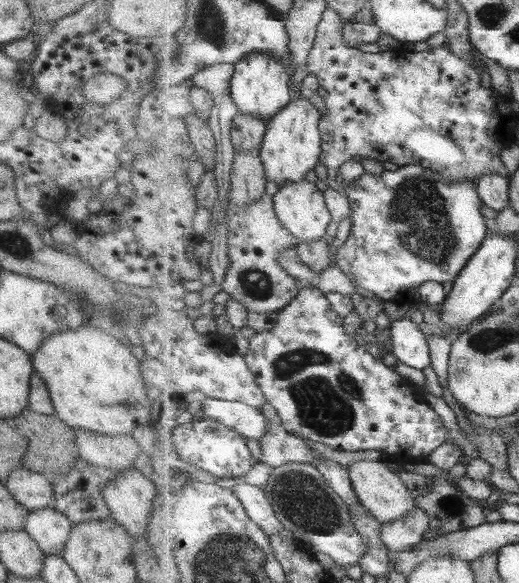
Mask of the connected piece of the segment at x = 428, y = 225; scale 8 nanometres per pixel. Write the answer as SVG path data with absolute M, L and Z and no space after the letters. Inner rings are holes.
M404 165L380 175L364 172L347 187L346 194L353 212L352 231L349 240L338 248L334 264L355 285L372 292L380 300L413 306L423 283L430 280L455 283L490 234L491 222L480 213L480 207L486 206L486 203L480 199L476 183L471 180L454 182L431 170L417 165Z

